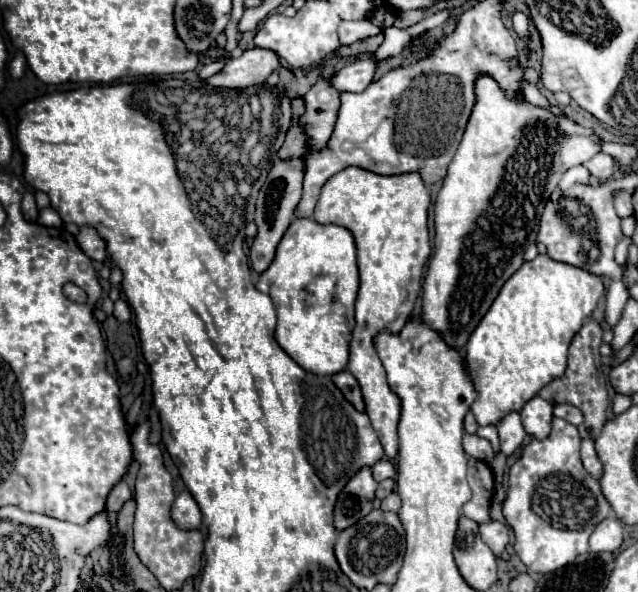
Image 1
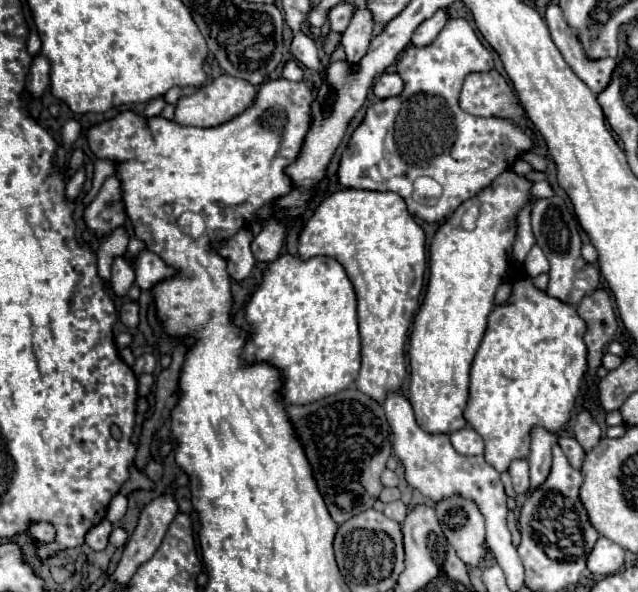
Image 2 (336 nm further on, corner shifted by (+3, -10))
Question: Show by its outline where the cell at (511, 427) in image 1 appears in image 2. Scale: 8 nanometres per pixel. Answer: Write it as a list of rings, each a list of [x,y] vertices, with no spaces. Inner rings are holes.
[[[517,459],[509,467],[509,475],[513,479],[513,489],[521,495],[529,493],[529,465],[523,459]]]

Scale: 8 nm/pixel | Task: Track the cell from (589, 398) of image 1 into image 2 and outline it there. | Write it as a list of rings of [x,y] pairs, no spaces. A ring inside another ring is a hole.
[[[599,287],[591,295],[585,295],[577,307],[579,317],[587,323],[585,343],[589,351],[589,379],[595,377],[597,367],[601,365],[603,349],[617,333],[617,317],[611,305],[609,295]]]

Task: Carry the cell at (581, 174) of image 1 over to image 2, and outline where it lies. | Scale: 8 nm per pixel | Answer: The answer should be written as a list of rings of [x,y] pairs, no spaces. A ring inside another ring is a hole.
[[[535,181],[531,185],[531,197],[533,199],[543,199],[543,197],[551,197],[553,195],[553,189],[547,181]]]

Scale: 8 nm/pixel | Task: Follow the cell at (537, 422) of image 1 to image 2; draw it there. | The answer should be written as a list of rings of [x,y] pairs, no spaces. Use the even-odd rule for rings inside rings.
[[[535,429],[531,435],[531,455],[529,455],[529,469],[531,469],[531,489],[541,487],[551,471],[551,447],[557,441],[555,433],[545,429]]]

